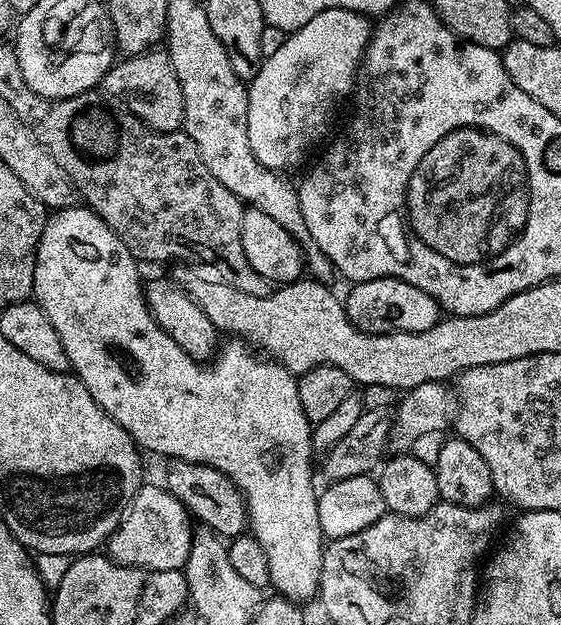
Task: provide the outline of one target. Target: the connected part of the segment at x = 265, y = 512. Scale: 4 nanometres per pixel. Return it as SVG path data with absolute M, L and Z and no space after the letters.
M87 206L62 208L49 215L42 230L42 238L36 247L36 269L32 283L32 296L35 303L39 304L40 309L46 314L46 318L50 318L54 330L58 330L58 338L62 338L62 346L66 346L66 358L71 371L80 377L86 390L90 390L90 398L94 398L94 402L98 402L98 406L102 406L102 410L106 410L106 414L110 414L110 418L114 418L114 422L118 422L118 426L122 426L122 430L126 430L132 441L145 453L147 453L146 451L157 452L158 455L164 456L163 458L214 466L219 472L229 476L244 495L246 524L250 529L250 534L261 544L262 550L266 550L266 558L270 562L271 587L277 588L275 591L281 597L295 602L303 602L302 600L308 600L311 596L313 599L320 590L326 537L318 522L318 487L316 488L315 482L312 481L313 425L308 423L306 414L302 414L302 402L298 402L297 377L293 373L287 372L275 360L257 354L239 338L229 339L229 344L225 343L210 362L197 362L194 358L190 358L190 354L186 354L186 350L182 350L182 346L178 346L178 342L174 342L174 338L170 338L170 334L163 332L156 319L152 317L148 303L144 300L144 284L142 279L140 280L139 267L141 268L141 265L136 257L130 254L130 250L122 242L122 238L118 238L118 234L114 234L114 230L110 230L108 223L91 208Z

